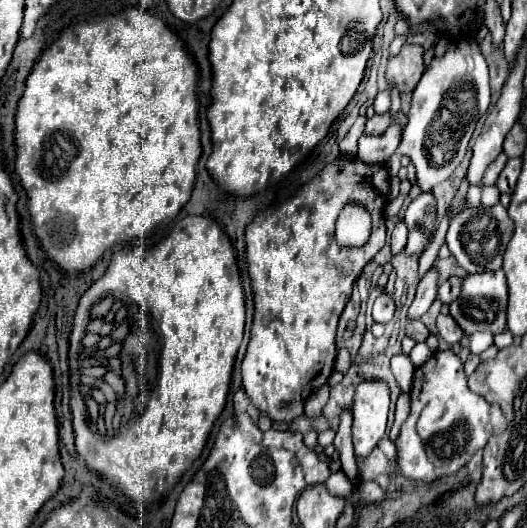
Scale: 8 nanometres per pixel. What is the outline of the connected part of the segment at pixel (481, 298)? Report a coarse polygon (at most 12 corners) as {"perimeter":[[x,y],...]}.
{"perimeter":[[503,270],[463,278],[451,316],[465,334],[505,330]]}

